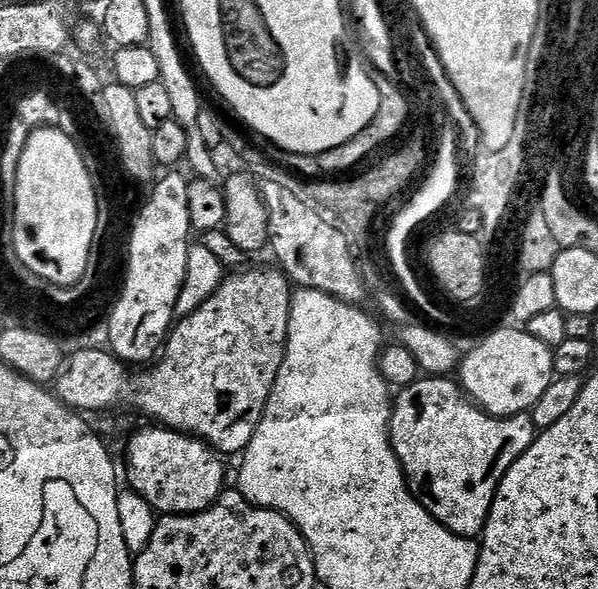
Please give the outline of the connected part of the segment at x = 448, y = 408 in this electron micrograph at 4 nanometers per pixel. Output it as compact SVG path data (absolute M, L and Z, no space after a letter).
M421 378L416 380L408 388L399 389L398 395L395 397L392 405L392 449L396 451L396 457L404 471L404 479L408 482L408 489L412 491L412 495L415 496L416 501L419 502L439 524L446 526L455 536L476 538L483 533L486 522L488 521L488 515L490 514L490 506L494 502L496 491L502 482L502 478L506 474L506 470L510 470L510 466L514 466L516 459L536 441L537 435L538 429L534 426L531 415L489 416L483 408L477 406L469 399L464 389L452 378Z

